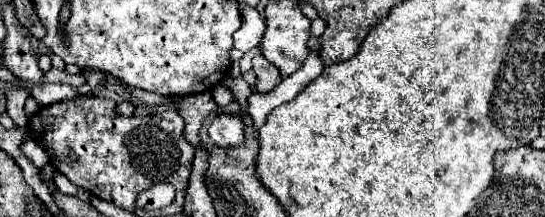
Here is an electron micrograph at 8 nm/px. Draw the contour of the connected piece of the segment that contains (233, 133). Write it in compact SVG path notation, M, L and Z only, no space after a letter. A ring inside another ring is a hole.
M217 115L213 123L209 125L209 137L215 145L221 145L223 149L231 149L237 145L243 145L245 141L245 123L241 117L233 115Z

